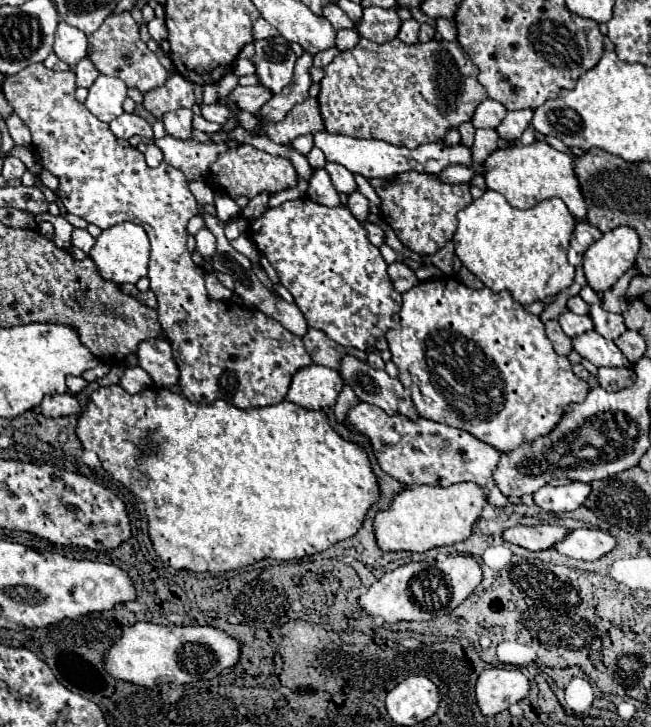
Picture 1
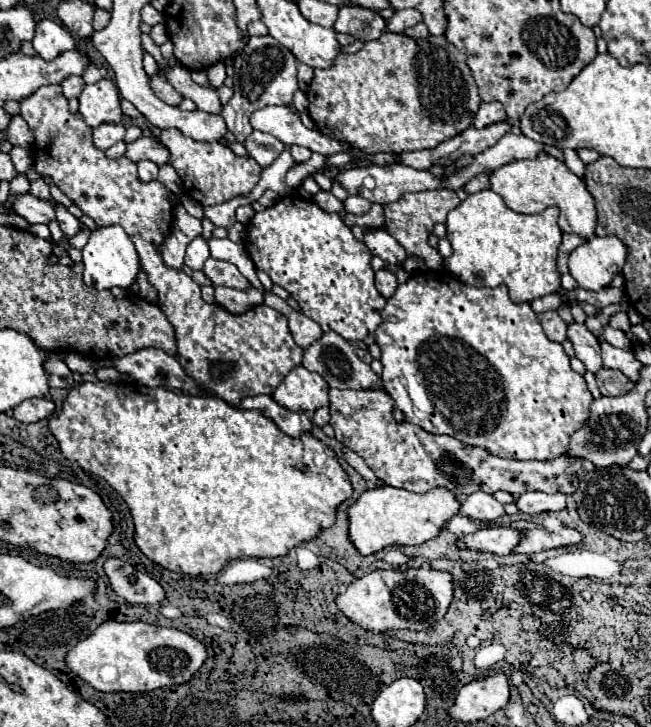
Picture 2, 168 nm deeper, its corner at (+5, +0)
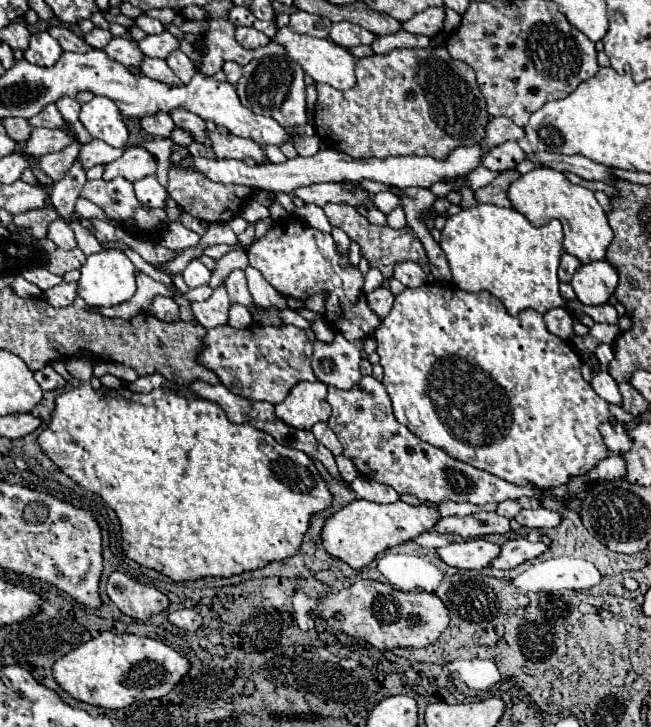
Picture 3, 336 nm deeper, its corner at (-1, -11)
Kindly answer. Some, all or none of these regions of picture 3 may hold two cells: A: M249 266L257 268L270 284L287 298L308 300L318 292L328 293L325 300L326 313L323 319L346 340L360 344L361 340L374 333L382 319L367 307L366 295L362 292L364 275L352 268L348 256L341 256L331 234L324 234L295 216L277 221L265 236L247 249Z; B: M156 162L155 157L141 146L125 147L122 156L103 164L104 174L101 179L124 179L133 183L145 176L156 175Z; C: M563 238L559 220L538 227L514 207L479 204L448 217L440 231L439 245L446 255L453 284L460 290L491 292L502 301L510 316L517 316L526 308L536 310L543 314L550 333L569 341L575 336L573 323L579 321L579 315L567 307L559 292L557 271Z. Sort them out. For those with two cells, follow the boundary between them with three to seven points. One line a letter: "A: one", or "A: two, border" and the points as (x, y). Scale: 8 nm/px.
A: one
B: one
C: two, border (543, 314), (548, 309), (558, 306), (563, 307), (575, 320)

